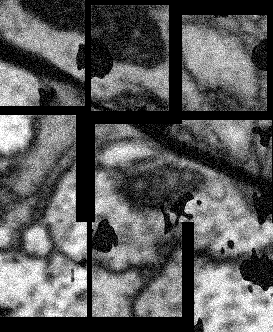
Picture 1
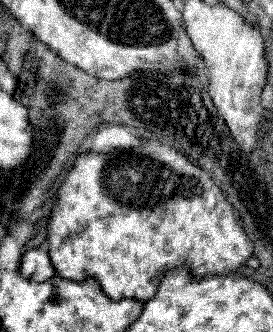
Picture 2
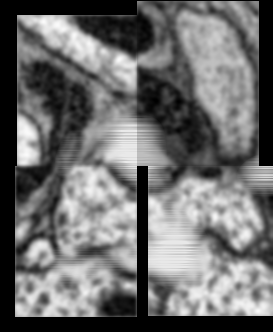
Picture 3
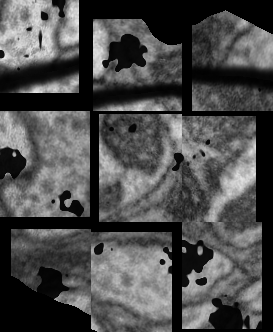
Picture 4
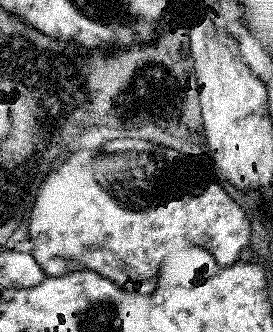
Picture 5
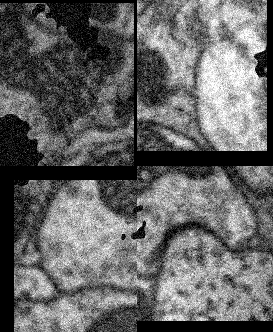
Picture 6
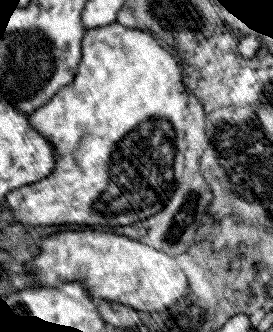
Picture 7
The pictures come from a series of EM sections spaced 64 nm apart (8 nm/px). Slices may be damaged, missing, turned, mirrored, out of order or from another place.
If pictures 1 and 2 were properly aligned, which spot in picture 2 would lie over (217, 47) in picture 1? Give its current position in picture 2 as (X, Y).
(227, 15)

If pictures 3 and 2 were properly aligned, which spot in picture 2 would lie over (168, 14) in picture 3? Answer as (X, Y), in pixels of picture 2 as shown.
(178, 7)

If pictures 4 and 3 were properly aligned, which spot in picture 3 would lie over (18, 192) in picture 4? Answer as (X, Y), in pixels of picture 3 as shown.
(236, 234)

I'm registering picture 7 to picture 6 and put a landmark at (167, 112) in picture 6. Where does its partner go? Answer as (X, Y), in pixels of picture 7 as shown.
(163, 221)

